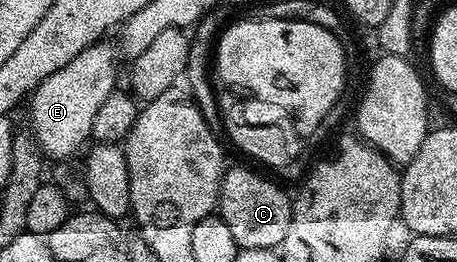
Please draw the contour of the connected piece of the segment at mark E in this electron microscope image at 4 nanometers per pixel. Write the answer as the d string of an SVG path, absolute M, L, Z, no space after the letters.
M98 43L87 47L67 67L55 71L31 94L29 105L29 121L33 138L37 140L42 154L46 158L72 158L76 149L91 137L91 123L95 114L107 95L111 95L118 88L117 85L117 57L119 53L106 43Z

